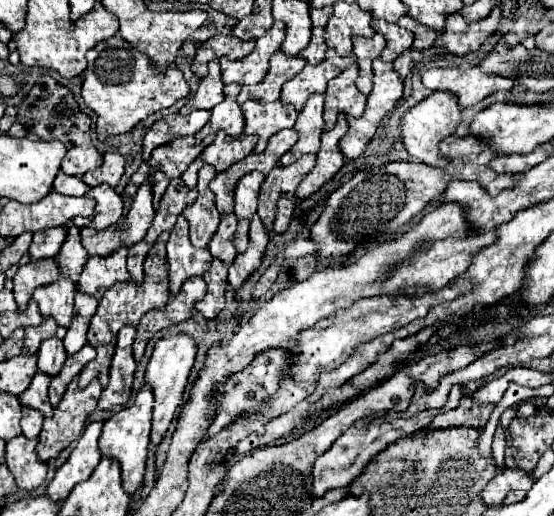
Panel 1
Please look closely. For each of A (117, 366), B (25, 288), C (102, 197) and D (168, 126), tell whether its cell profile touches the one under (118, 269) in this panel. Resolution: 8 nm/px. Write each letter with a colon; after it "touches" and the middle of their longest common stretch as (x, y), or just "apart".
A: apart
B: apart
C: apart
D: apart

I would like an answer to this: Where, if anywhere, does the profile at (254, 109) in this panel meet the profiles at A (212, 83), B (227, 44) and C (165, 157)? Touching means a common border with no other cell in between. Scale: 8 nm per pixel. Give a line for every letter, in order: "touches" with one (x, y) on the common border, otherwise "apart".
A: apart
B: apart
C: apart

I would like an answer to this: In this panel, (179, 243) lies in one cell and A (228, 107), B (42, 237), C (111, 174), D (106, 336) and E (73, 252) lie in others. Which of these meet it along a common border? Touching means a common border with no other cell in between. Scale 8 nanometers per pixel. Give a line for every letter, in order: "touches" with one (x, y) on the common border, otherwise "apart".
A: apart
B: apart
C: apart
D: touches (167, 265)
E: apart

